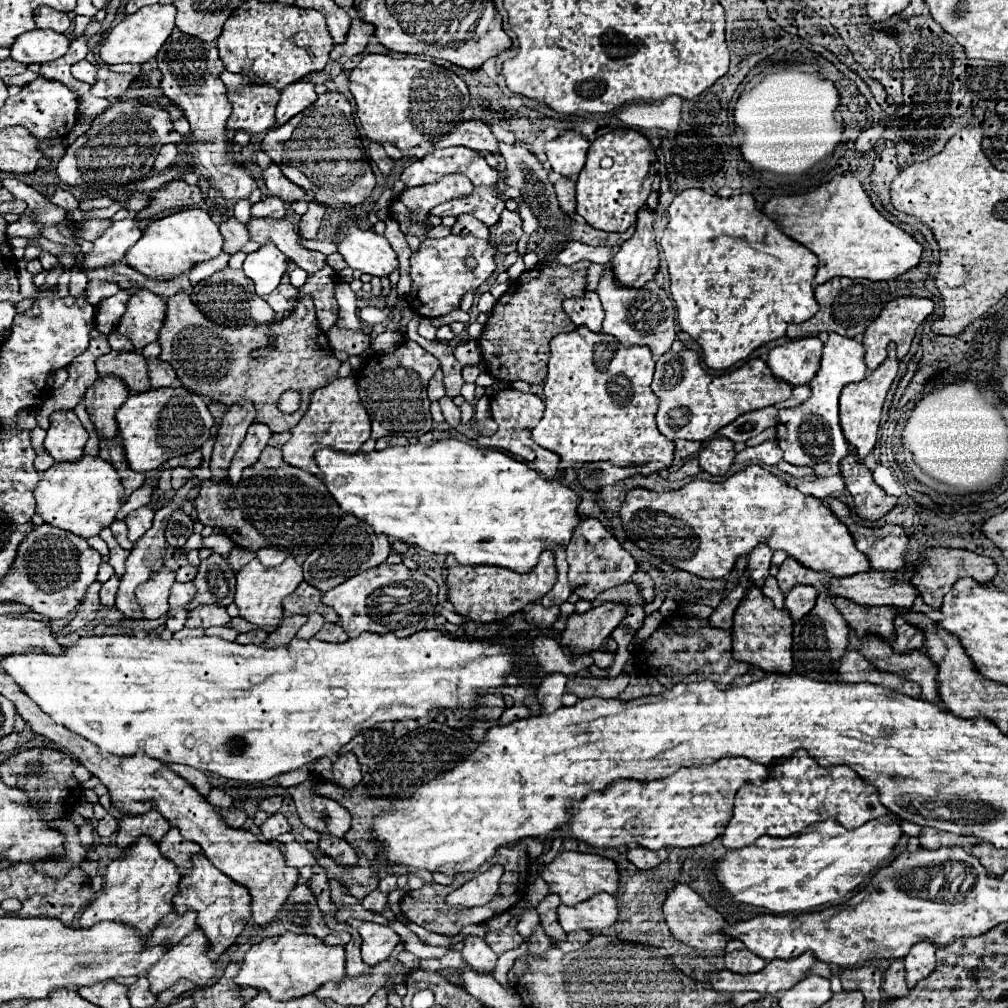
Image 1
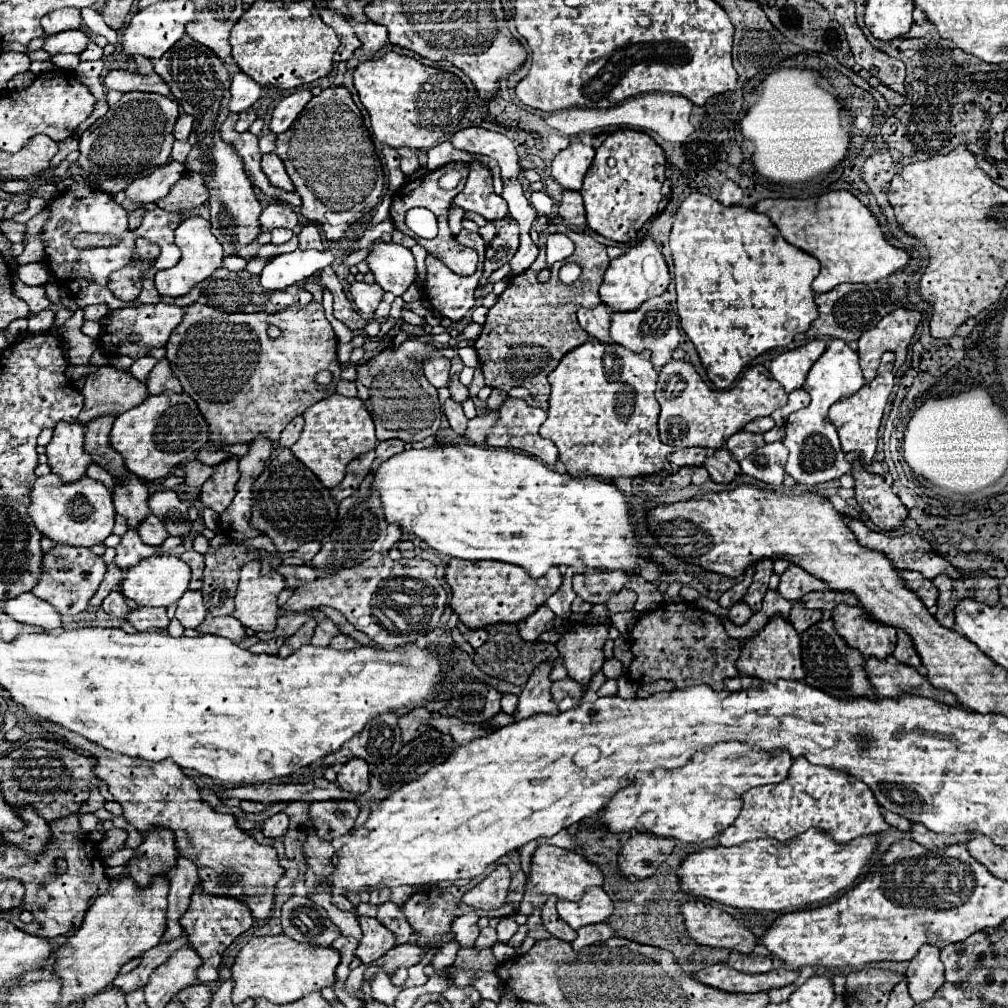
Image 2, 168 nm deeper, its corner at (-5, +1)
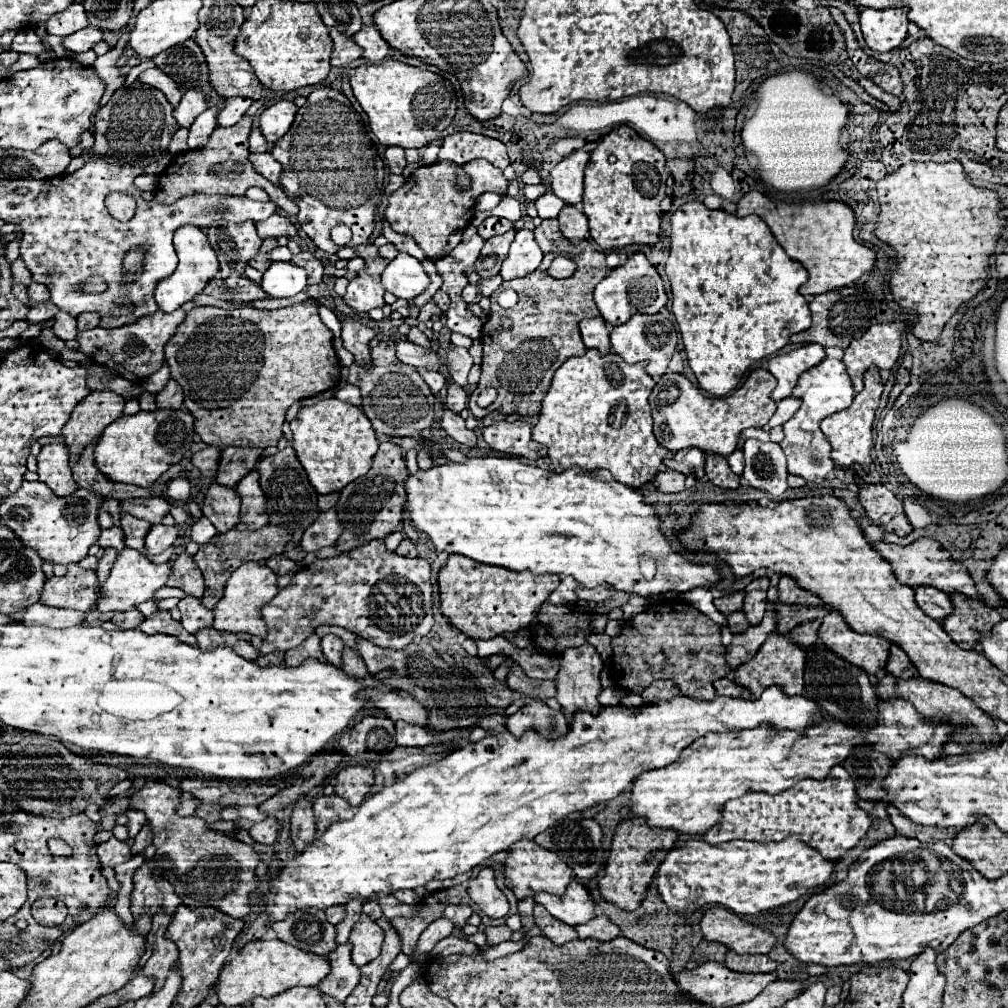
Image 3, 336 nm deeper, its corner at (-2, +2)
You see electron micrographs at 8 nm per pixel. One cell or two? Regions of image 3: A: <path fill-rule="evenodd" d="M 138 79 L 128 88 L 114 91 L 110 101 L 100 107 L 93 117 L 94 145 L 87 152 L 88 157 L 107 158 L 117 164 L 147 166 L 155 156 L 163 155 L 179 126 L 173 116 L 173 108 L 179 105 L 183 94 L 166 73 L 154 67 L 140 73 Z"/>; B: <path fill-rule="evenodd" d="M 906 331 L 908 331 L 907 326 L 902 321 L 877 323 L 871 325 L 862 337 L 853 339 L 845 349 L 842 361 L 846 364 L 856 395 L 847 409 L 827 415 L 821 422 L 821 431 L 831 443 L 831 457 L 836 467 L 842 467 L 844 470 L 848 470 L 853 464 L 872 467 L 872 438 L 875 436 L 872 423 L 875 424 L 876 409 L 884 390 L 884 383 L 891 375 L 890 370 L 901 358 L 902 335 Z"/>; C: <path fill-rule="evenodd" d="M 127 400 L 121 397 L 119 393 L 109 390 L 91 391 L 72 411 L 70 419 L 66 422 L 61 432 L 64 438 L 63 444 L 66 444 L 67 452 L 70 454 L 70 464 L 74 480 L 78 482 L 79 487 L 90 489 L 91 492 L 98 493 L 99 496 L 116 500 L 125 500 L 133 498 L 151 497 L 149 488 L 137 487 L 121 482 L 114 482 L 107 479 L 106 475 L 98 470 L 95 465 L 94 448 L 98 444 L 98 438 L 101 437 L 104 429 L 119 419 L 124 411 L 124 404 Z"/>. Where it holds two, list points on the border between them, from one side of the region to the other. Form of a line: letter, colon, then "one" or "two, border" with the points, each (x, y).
A: two, border (136, 80), (157, 88), (173, 107)
B: two, border (883, 384), (878, 370), (871, 366), (863, 373), (863, 386), (856, 393)
C: two, border (97, 439), (89, 443), (71, 464)

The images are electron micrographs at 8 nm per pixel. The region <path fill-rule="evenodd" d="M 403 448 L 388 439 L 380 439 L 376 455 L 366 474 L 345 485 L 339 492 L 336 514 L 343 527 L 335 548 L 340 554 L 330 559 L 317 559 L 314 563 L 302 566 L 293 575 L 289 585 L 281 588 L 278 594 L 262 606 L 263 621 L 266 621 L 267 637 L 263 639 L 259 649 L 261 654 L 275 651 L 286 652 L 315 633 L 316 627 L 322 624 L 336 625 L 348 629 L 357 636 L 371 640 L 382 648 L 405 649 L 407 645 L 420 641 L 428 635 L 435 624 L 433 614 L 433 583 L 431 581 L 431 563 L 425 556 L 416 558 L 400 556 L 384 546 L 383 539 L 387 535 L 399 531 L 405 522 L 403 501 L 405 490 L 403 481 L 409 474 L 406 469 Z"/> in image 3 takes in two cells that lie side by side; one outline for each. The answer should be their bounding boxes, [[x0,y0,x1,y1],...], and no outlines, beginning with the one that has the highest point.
[[335,439,409,554],[259,540,435,654]]

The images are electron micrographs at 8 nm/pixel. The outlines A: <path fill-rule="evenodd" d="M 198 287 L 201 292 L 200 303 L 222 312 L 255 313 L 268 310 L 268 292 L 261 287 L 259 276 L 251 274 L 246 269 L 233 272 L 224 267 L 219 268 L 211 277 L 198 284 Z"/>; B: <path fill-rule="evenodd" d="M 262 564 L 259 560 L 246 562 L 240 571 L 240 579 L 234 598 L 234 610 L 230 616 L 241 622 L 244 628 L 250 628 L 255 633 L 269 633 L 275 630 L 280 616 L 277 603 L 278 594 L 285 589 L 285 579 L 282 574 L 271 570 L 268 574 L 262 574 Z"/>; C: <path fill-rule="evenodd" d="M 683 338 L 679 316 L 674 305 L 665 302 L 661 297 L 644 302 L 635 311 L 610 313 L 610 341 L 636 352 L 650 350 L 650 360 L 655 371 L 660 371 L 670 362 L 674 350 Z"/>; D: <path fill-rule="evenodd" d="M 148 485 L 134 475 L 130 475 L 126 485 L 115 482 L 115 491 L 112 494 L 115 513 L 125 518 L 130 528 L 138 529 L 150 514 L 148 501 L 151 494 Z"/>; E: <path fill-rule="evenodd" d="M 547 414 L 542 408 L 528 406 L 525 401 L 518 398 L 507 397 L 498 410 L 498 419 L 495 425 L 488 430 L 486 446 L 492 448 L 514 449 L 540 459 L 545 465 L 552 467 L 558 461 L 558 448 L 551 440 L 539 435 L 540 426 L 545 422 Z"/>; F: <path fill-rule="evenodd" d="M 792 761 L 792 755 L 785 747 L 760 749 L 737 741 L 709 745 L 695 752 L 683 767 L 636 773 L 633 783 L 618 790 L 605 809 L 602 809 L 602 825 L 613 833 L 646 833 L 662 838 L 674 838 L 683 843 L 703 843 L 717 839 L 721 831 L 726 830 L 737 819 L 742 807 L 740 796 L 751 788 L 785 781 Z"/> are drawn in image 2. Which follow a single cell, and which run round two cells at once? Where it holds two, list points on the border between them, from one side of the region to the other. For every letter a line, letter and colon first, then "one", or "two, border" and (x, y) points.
A: one
B: one
C: one
D: one
E: one
F: one

